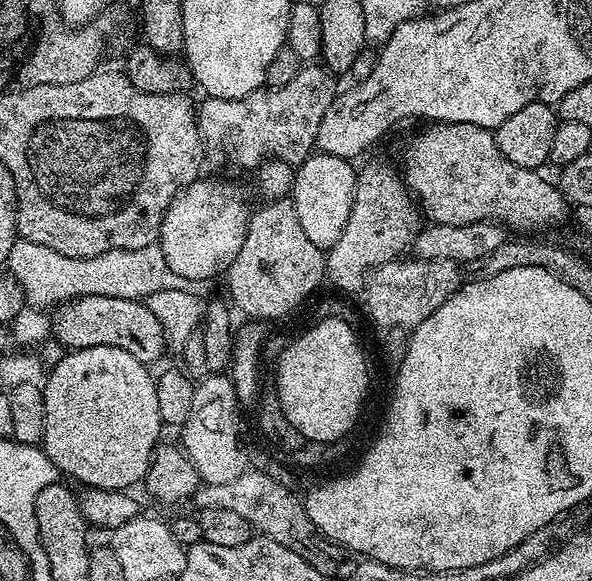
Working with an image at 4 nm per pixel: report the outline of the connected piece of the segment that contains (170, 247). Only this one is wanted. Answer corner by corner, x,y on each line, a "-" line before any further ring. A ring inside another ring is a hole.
200,177
183,188
168,205
163,223
159,226
157,246
165,253
170,268
175,273
181,273
186,279
198,281
198,279
211,279
214,275
222,276
233,265
237,253
241,253
241,241
245,241
247,223
252,214
252,208
247,208
242,193
233,184
222,183
219,179

